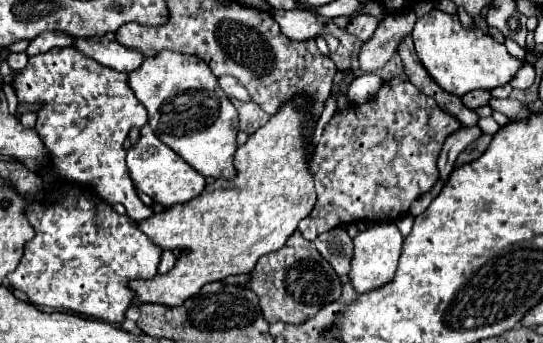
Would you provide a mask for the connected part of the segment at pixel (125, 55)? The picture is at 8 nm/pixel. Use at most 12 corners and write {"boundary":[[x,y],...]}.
{"boundary":[[77,38],[73,46],[119,72],[145,56],[107,38]]}

